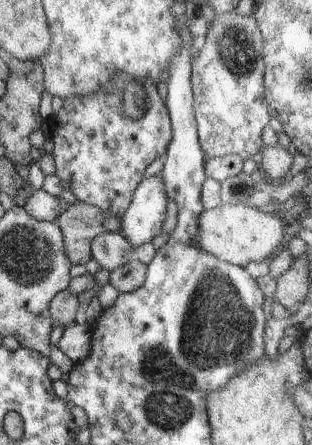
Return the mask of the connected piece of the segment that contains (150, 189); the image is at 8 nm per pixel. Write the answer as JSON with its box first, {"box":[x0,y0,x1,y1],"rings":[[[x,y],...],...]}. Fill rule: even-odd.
{"box":[121,174,169,249],"rings":[[[162,174],[143,178],[133,193],[131,204],[121,216],[121,232],[133,249],[151,242],[162,232],[169,196]]]}

